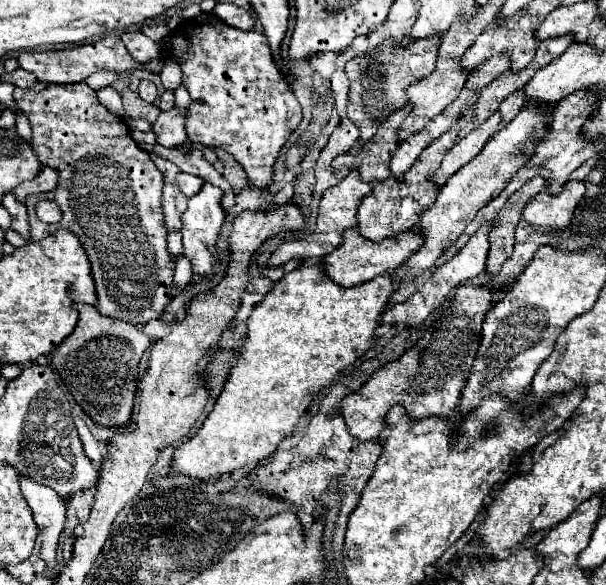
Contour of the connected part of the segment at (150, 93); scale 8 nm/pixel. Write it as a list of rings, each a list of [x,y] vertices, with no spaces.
[[[141,80],[141,84],[139,84],[139,96],[141,96],[145,102],[155,102],[155,100],[157,100],[155,84],[149,82],[149,80]]]

